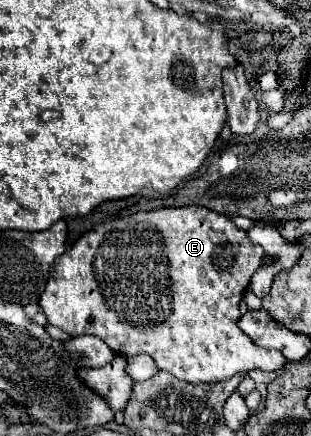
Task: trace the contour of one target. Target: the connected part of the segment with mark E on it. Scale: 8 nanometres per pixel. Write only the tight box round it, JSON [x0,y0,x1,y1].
[39,206,287,384]

